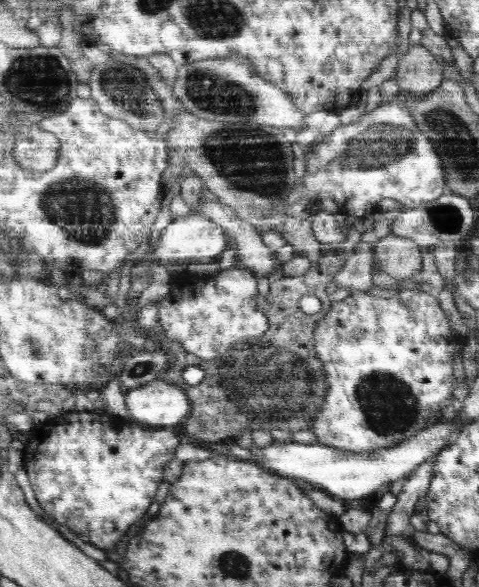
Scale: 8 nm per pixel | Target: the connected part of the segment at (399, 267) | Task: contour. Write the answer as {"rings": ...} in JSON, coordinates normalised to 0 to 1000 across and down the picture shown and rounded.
{"rings":[[[814,395],[783,416],[781,440],[795,458],[818,474],[868,474],[883,453],[879,428],[881,424],[858,405]]]}

